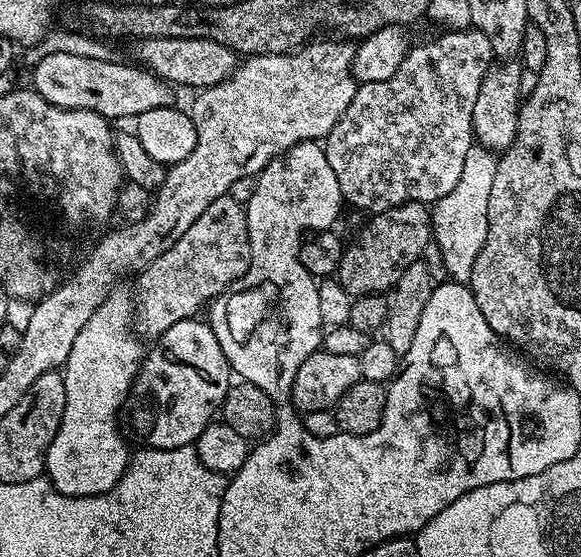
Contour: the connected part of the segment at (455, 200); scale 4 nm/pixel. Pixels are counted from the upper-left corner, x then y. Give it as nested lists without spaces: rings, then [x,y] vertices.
[[[474,144],[463,159],[463,175],[459,183],[443,199],[435,202],[431,209],[431,231],[437,252],[441,256],[442,268],[459,283],[468,282],[474,261],[482,250],[487,237],[487,203],[491,199],[491,183],[495,180],[497,157],[494,150]]]

